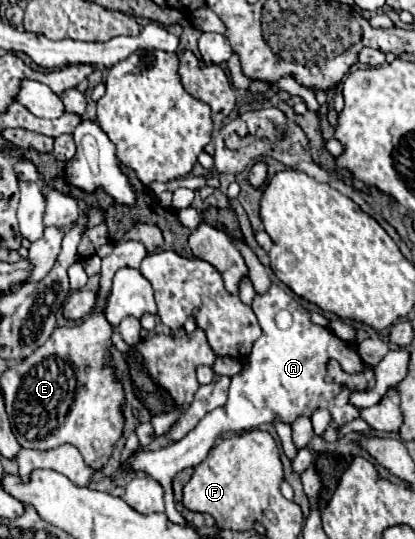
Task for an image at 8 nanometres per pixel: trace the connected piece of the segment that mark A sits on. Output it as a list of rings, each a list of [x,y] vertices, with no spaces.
[[[272,285],[264,295],[256,295],[252,311],[260,321],[262,335],[254,343],[252,353],[248,355],[250,365],[232,377],[226,405],[206,413],[182,441],[162,447],[160,451],[140,449],[126,461],[128,469],[144,471],[162,485],[166,493],[166,515],[170,517],[170,521],[184,521],[184,517],[174,507],[174,475],[186,467],[196,467],[198,463],[202,463],[208,451],[212,449],[216,437],[220,437],[222,433],[250,431],[262,423],[272,423],[276,419],[292,423],[300,415],[310,417],[316,409],[328,409],[332,421],[338,427],[344,427],[352,419],[360,417],[358,407],[348,403],[348,395],[352,391],[342,389],[342,385],[338,383],[324,381],[328,359],[336,359],[348,373],[362,369],[360,357],[354,351],[350,351],[342,339],[338,339],[330,329],[314,325],[308,317],[308,311],[278,285]]]

